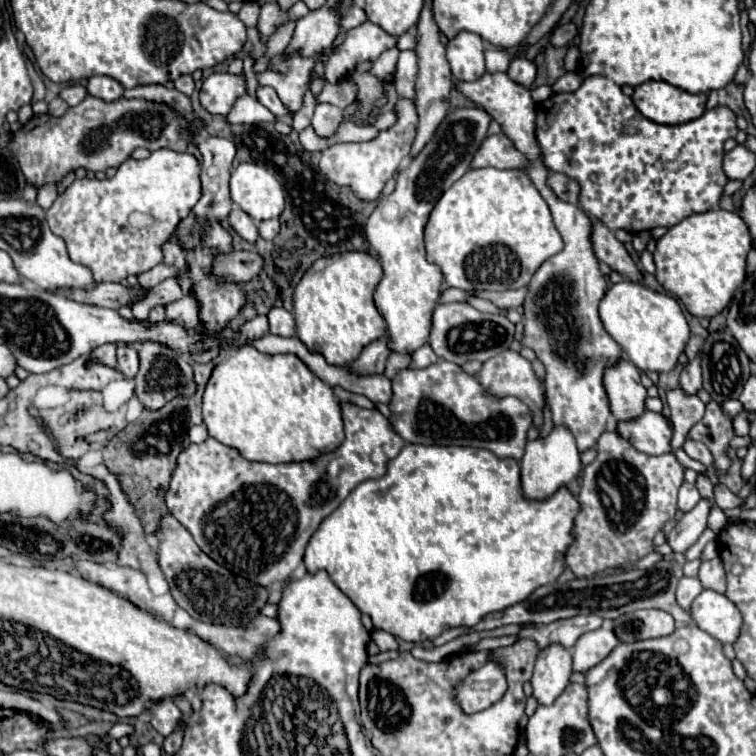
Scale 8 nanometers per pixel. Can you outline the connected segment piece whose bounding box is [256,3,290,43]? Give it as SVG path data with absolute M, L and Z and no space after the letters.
M264 3L260 7L260 17L258 17L258 33L260 39L266 43L270 39L270 35L276 31L276 27L286 25L290 21L290 13L284 11L278 3Z

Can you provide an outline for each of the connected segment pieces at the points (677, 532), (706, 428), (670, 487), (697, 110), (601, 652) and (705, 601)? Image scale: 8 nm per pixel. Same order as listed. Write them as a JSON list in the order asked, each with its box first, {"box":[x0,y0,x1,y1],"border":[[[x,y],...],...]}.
[{"box":[668,499,712,553],"border":[[[702,499],[690,513],[682,515],[678,525],[668,535],[668,545],[672,547],[672,551],[684,553],[692,543],[696,543],[696,539],[706,529],[706,519],[710,509],[712,509],[712,503]]]},{"box":[688,401,734,471],"border":[[[710,401],[706,405],[704,419],[698,421],[698,425],[694,425],[694,429],[690,429],[688,437],[698,439],[708,445],[718,471],[728,469],[730,459],[726,457],[726,449],[728,449],[730,439],[734,437],[734,429],[732,429],[732,419],[724,413],[724,409],[716,401]]]},{"box":[566,431,686,577],"border":[[[614,431],[598,439],[596,459],[584,467],[578,493],[580,511],[574,517],[574,543],[566,549],[566,565],[576,577],[594,577],[620,563],[638,561],[652,551],[654,535],[676,515],[678,489],[684,483],[686,467],[674,453],[650,457],[638,453]]]},{"box":[632,81,706,125],"border":[[[646,81],[634,87],[632,101],[650,121],[660,125],[680,125],[698,119],[706,109],[704,93],[688,93],[666,81]]]},{"box":[572,629,618,673],"border":[[[596,629],[590,633],[584,633],[576,645],[572,647],[572,659],[574,659],[574,671],[586,673],[586,669],[592,669],[602,661],[602,657],[608,657],[610,651],[618,645],[618,637],[614,629]]]},{"box":[690,589,742,643],"border":[[[704,589],[692,601],[690,613],[696,625],[716,637],[720,643],[736,641],[742,627],[742,615],[726,595],[712,589]]]}]

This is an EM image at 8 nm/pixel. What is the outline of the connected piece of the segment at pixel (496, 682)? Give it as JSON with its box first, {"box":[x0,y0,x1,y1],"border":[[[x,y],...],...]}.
{"box":[458,659,506,713],"border":[[[488,659],[488,663],[478,669],[472,671],[460,685],[458,685],[458,703],[466,713],[476,713],[482,711],[486,707],[490,707],[492,703],[496,703],[502,695],[506,693],[506,677],[502,673],[502,669],[498,667],[498,663],[494,659]]]}

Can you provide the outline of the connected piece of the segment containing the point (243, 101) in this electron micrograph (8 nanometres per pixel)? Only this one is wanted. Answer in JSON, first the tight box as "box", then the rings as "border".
{"box":[226,95,276,125],"border":[[[242,95],[236,99],[236,103],[232,105],[230,113],[226,115],[226,121],[232,125],[238,123],[258,123],[258,121],[274,121],[276,117],[264,107],[260,105],[256,99],[252,99],[250,95]]]}

